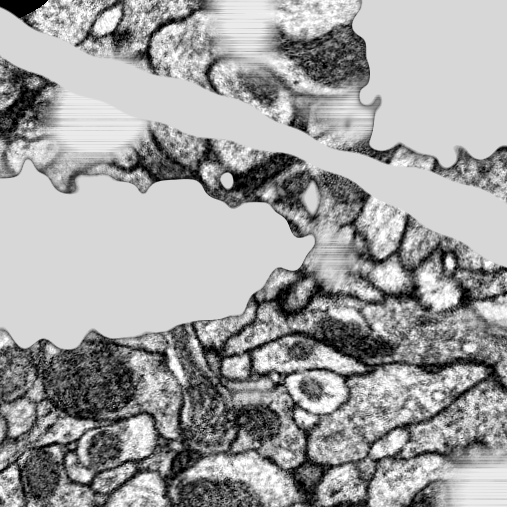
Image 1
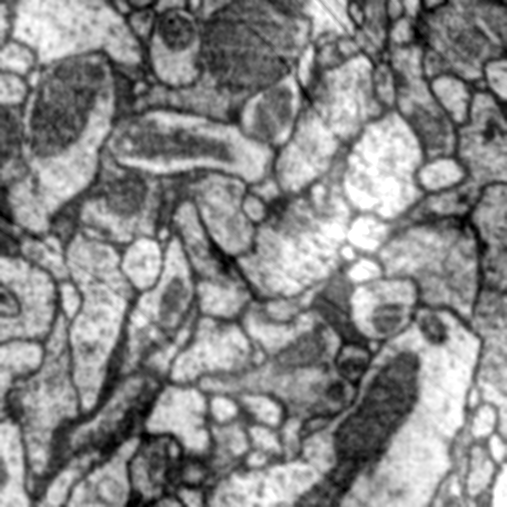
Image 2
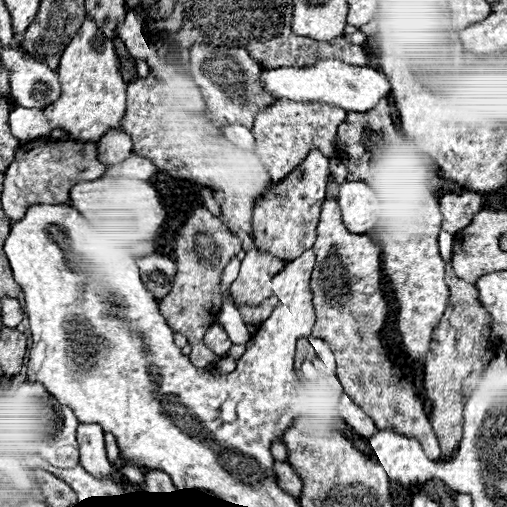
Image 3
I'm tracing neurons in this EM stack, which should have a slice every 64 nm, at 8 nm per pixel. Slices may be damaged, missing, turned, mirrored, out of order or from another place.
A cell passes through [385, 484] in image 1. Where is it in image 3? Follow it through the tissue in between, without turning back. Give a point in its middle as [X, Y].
[477, 255]

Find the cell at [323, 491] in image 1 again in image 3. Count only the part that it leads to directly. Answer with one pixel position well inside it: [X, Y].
[457, 210]

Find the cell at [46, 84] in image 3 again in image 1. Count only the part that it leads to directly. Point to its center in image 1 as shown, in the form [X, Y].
[123, 156]

